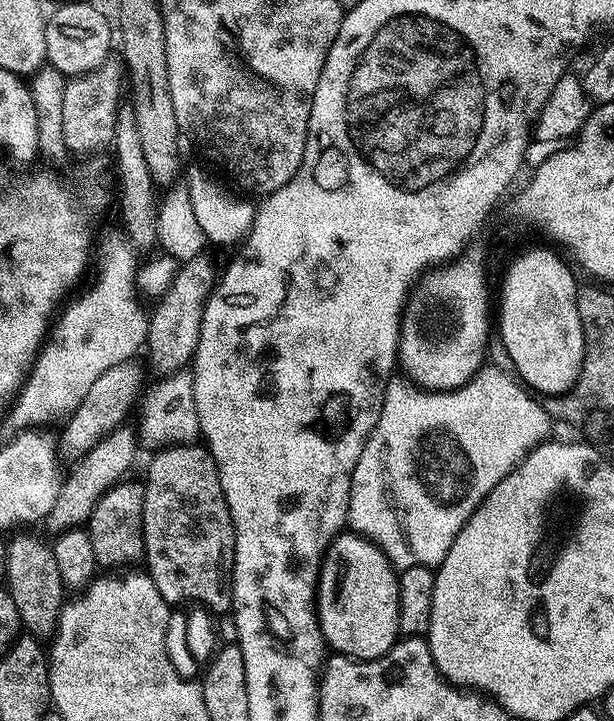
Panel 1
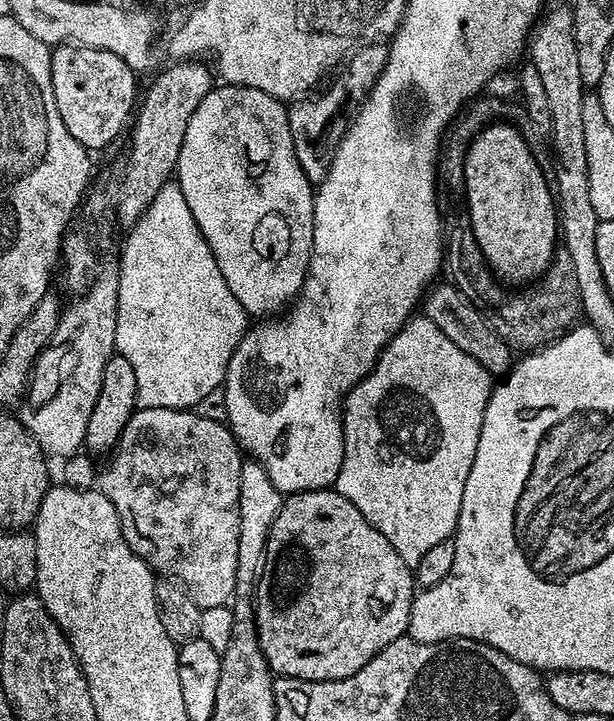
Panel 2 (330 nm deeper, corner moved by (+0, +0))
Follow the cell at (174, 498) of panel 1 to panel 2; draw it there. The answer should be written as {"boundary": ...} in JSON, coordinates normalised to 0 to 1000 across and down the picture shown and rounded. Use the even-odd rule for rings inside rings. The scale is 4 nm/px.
{"boundary":[[[223,564],[179,637],[160,677],[186,702],[212,763],[236,777],[249,795],[292,809],[326,845],[370,839],[384,824],[388,663],[394,663],[397,645],[394,623],[370,587],[329,580],[305,566]]]}

